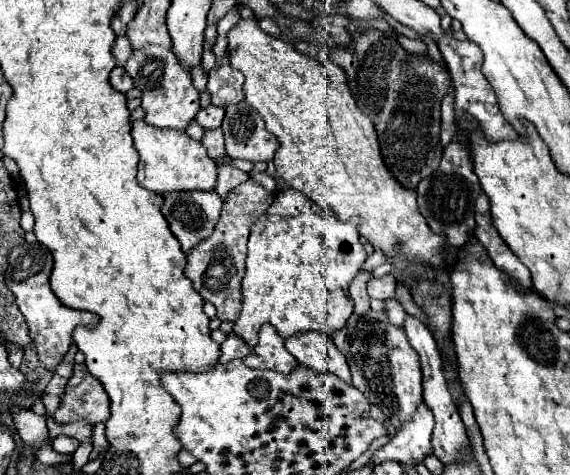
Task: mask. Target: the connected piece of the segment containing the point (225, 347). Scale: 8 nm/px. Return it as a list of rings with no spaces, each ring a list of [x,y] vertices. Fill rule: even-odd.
[[[234,333],[228,335],[228,339],[222,343],[222,355],[220,355],[220,363],[230,363],[234,359],[244,359],[250,353],[252,347],[244,345],[244,341],[240,341],[240,337],[236,337]]]

